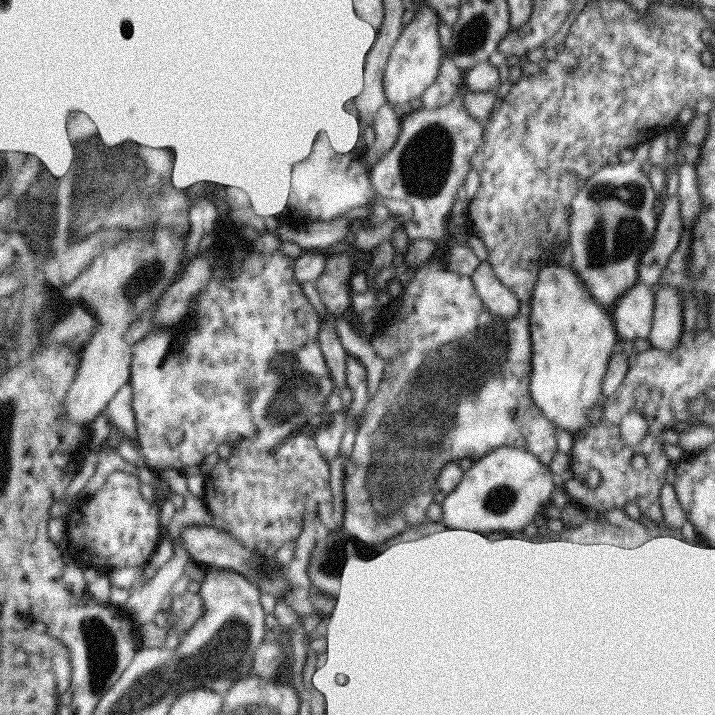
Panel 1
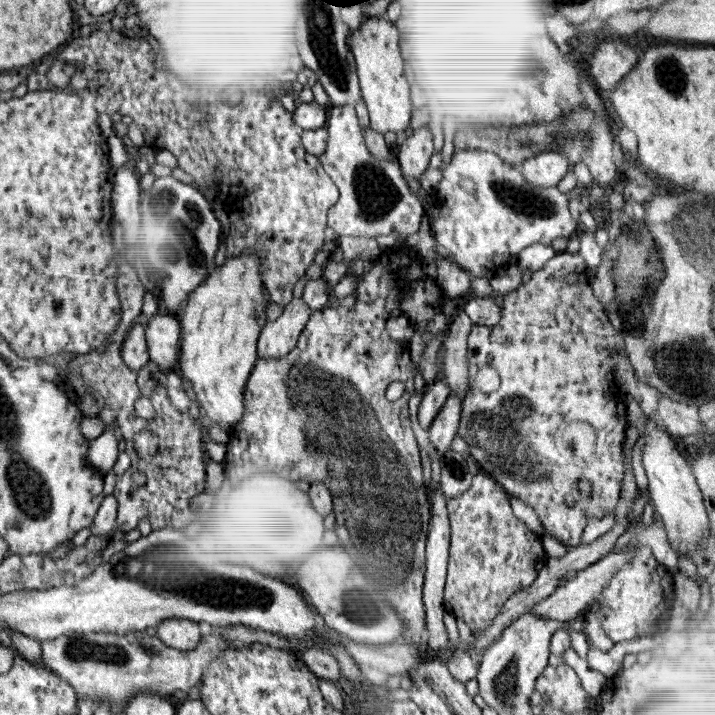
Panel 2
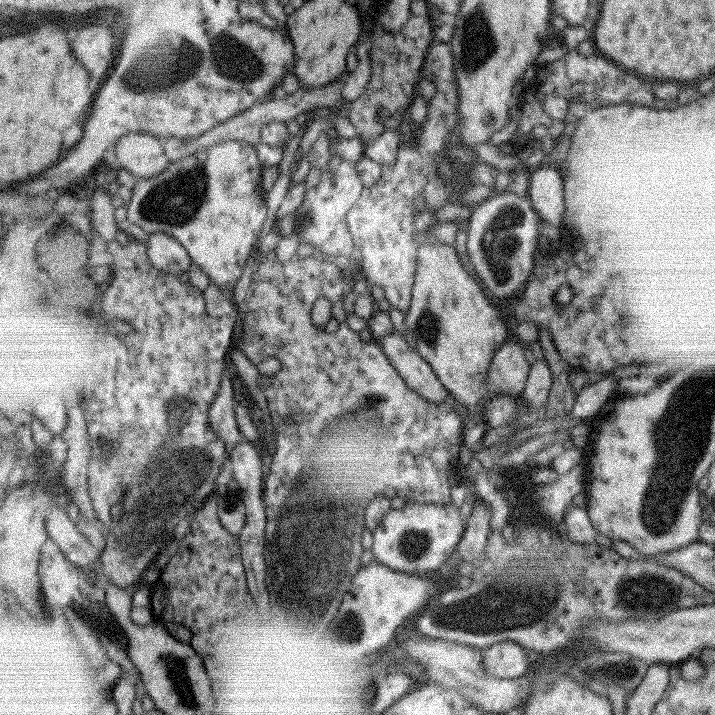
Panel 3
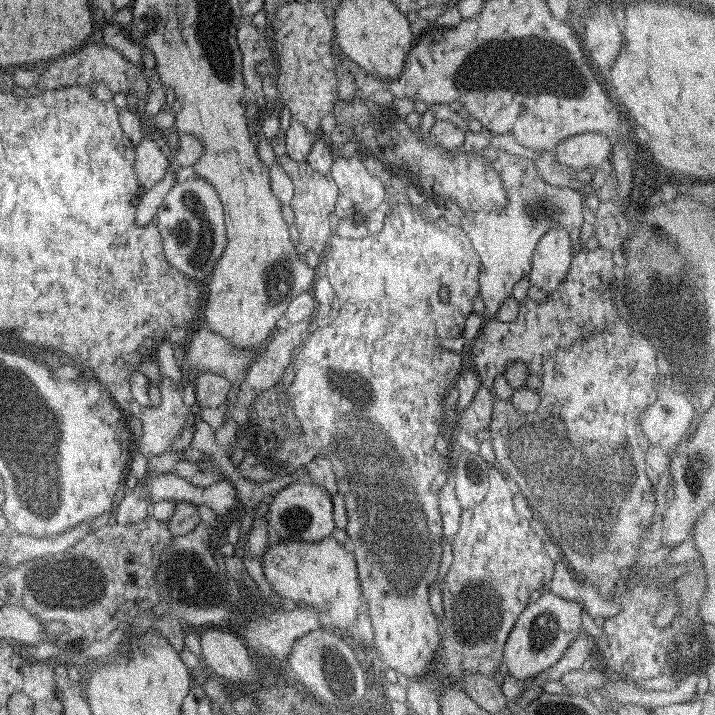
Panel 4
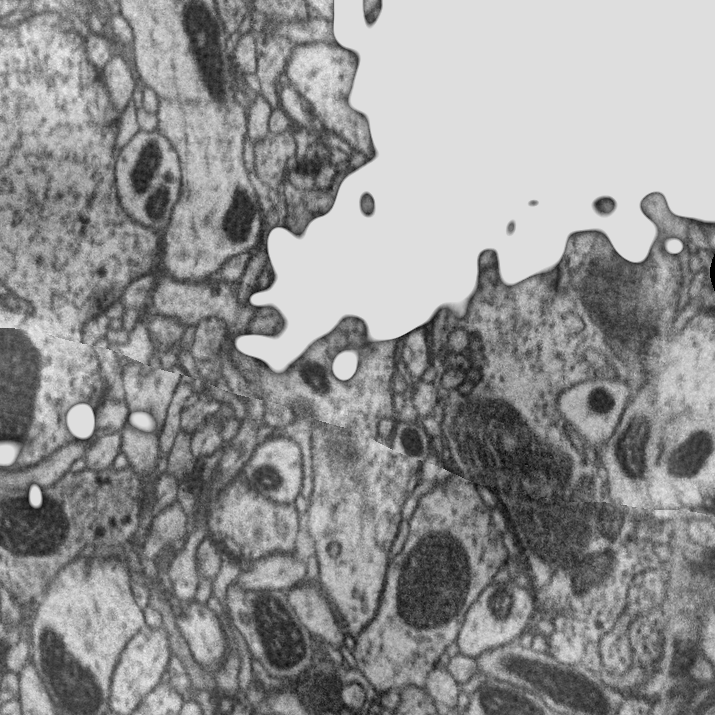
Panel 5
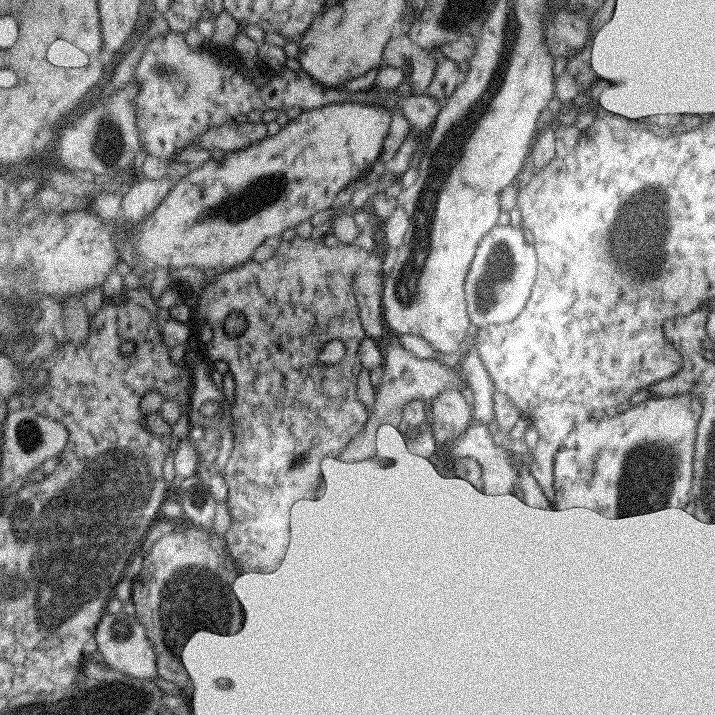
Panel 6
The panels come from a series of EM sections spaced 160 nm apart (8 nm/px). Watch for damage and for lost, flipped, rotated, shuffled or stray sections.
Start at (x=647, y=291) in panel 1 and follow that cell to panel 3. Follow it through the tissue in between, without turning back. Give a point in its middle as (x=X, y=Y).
(x=508, y=373)

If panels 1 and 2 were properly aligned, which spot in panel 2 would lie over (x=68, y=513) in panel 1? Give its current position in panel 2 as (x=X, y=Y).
(x=670, y=588)

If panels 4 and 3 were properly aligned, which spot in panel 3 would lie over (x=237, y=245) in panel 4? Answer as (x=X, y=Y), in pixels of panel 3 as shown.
(x=452, y=265)

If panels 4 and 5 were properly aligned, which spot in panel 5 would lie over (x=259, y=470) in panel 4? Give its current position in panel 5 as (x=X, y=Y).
(x=221, y=426)

